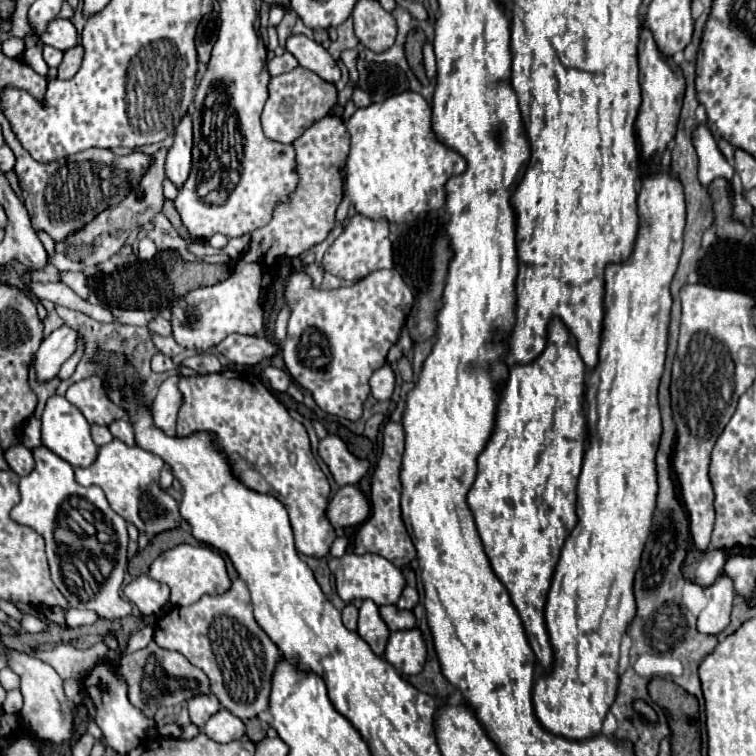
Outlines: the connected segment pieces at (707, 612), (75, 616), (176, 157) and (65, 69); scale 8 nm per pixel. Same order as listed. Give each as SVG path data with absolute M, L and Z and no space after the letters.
M721 573L711 587L705 587L705 595L707 595L707 607L699 613L697 629L701 633L715 635L729 625L729 613L735 597L733 581L729 581L729 577Z
M69 609L67 615L65 615L65 619L67 619L67 627L75 629L75 627L91 625L91 623L97 621L99 617L97 617L97 613L93 613L93 611L85 611L85 609Z
M185 115L175 129L175 143L171 145L165 161L167 179L173 181L175 187L181 187L191 171L191 147L193 147L193 133L191 133L191 117Z
M75 45L71 49L65 51L65 57L59 65L59 79L71 79L79 69L81 69L81 63L83 63L83 47L81 45Z

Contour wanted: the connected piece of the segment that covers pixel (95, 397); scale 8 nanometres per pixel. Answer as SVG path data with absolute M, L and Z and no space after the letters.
M97 373L73 383L67 389L65 397L85 415L91 425L109 425L113 419L125 417L125 409L109 401L109 395L105 393L105 381L101 381Z

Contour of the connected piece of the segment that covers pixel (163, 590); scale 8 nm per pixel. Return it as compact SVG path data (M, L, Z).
M149 575L133 579L123 593L141 611L141 615L155 615L169 603L169 587L153 581Z

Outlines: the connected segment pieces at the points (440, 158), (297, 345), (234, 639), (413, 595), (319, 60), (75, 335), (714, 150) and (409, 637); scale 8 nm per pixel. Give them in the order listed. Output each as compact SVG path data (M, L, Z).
M413 91L361 107L347 119L351 151L345 161L345 189L357 213L409 223L419 213L439 211L445 205L445 183L465 171L465 159L433 137L431 119L431 105Z
M395 269L373 271L349 287L327 291L305 287L305 279L309 277L303 275L301 271L293 271L293 275L289 277L289 285L285 289L285 299L287 305L291 307L287 337L283 341L285 367L291 373L291 377L313 395L319 409L335 417L357 421L361 419L363 403L371 393L369 377L385 363L389 349L399 339L405 317L413 307L413 293Z
M235 579L223 595L203 595L193 605L171 609L157 623L153 641L167 651L183 653L195 667L203 669L211 681L213 695L239 719L247 721L269 709L273 669L281 655L277 645L257 625L243 579Z
M405 587L403 589L403 595L399 597L399 601L397 601L397 607L399 609L413 609L415 607L415 603L417 603L417 589L413 589L413 587Z
M289 35L285 47L299 61L301 67L315 71L321 79L325 79L329 83L339 81L341 71L339 71L335 59L327 53L327 49L323 49L313 39L309 39L305 35Z
M61 325L47 339L43 339L35 355L35 371L41 381L49 381L51 377L57 377L59 367L75 353L77 339L79 339L79 331L69 325Z
M701 125L693 133L693 145L699 155L699 181L707 187L715 177L725 177L733 181L733 167L725 161L723 153L719 151L711 131Z
M419 627L407 631L395 631L389 637L385 659L403 675L417 675L423 669L427 657L423 631Z

